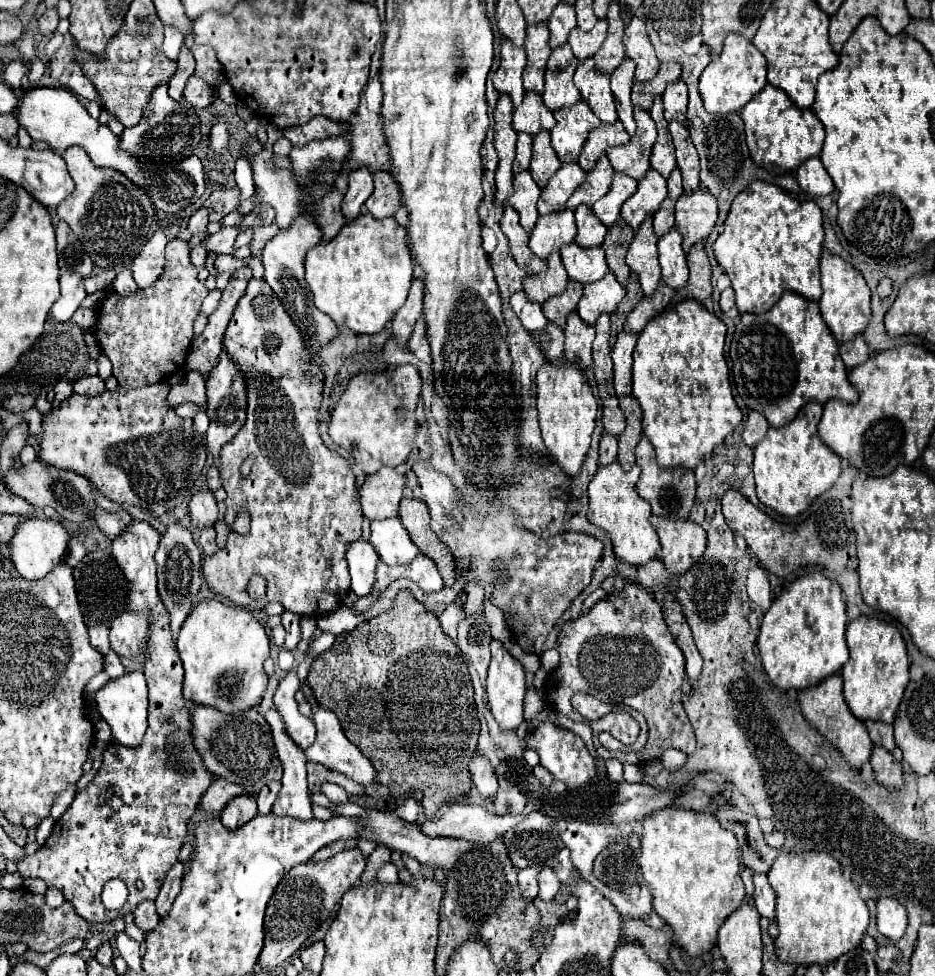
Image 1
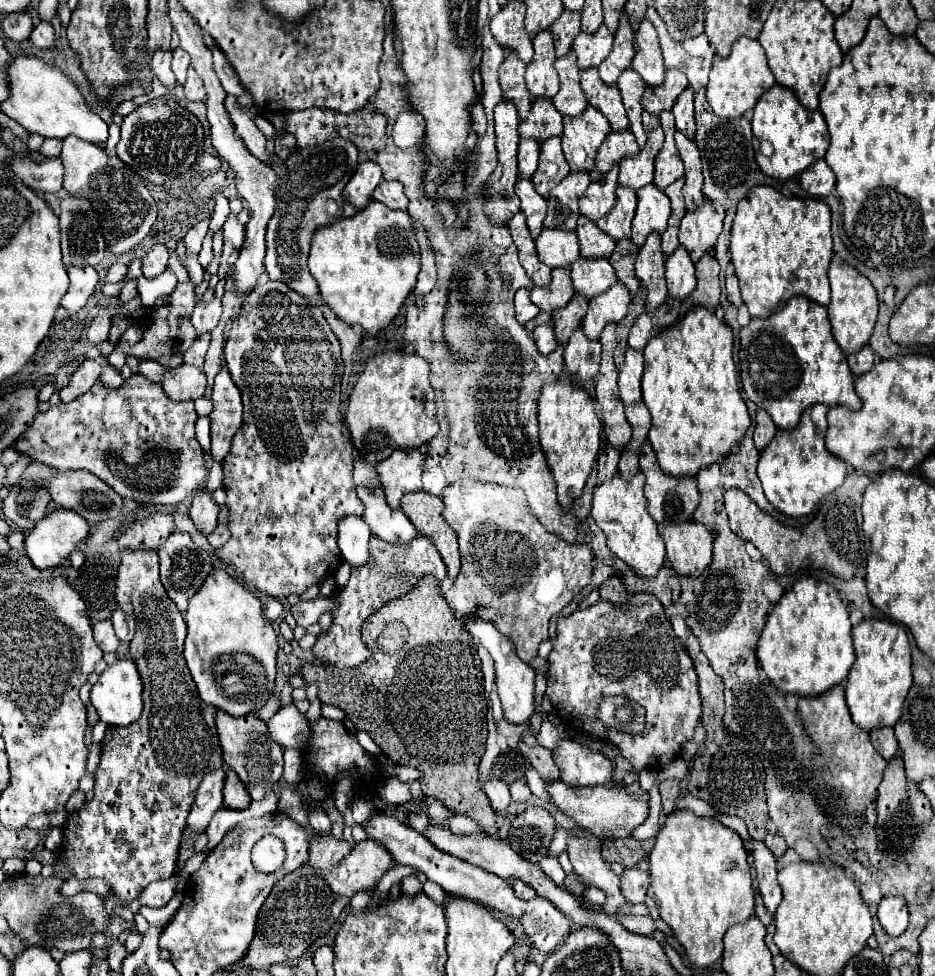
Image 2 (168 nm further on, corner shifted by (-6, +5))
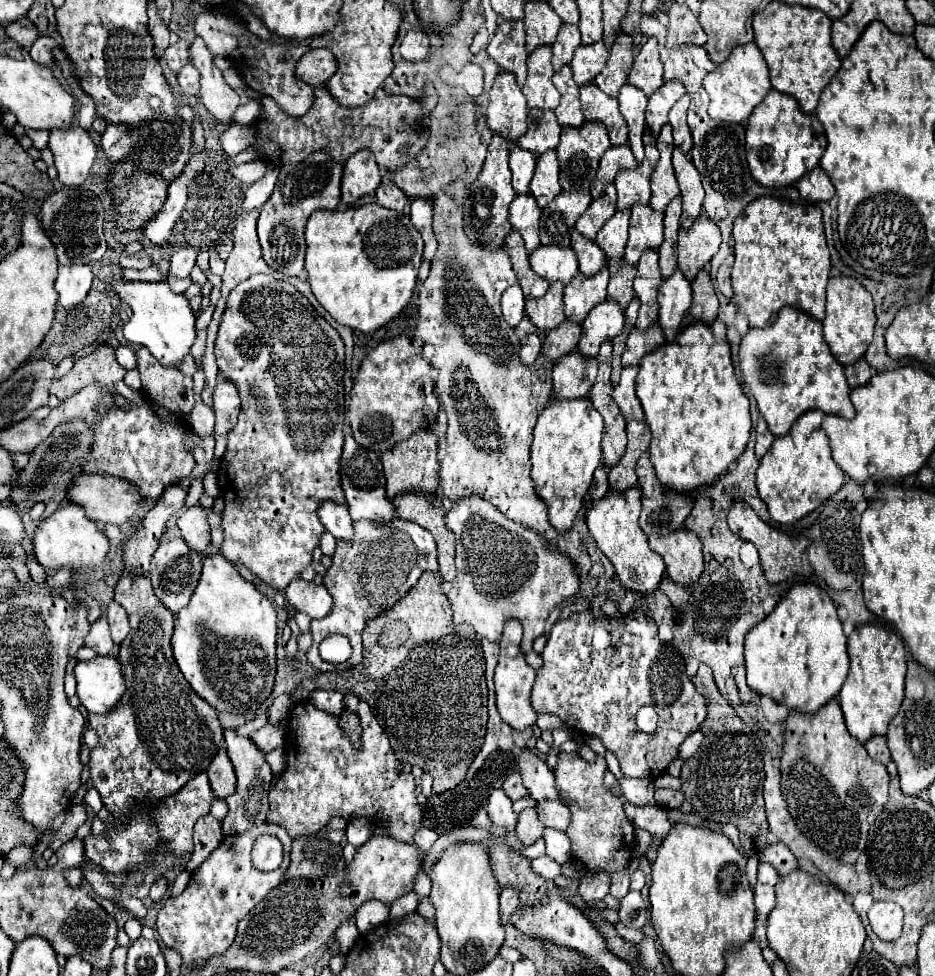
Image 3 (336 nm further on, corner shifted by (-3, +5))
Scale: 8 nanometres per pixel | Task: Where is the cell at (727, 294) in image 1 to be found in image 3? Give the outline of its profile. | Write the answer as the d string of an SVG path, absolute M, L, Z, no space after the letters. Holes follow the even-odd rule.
M725 265L719 267L719 271L717 271L717 287L727 299L733 297L733 291L731 291L731 267L725 267Z

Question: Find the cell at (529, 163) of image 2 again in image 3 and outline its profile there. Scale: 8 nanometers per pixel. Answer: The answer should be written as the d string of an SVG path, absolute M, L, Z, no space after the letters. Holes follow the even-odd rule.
M519 145L513 147L509 155L509 169L513 171L513 189L521 195L529 193L529 183L535 171L535 155L521 149Z

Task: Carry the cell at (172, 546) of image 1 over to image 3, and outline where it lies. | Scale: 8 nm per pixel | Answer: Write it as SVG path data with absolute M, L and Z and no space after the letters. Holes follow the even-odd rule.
M171 539L167 543L161 543L157 551L153 553L151 569L149 569L153 593L173 615L177 615L183 607L189 605L189 597L193 595L193 589L197 587L199 575L201 575L201 555L189 549L183 539Z

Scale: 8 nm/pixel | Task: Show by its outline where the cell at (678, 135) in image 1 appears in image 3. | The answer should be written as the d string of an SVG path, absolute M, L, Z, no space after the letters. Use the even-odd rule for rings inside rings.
M673 149L673 167L675 167L675 177L681 189L681 199L683 199L683 215L681 215L681 229L689 229L693 221L701 213L701 203L705 197L701 177L697 169L693 167L691 159L683 155L681 151Z

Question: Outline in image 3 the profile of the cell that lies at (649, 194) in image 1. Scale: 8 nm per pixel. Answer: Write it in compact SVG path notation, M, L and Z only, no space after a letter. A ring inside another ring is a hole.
M637 205L631 209L629 241L625 247L625 261L637 265L639 257L647 249L659 249L663 243L663 213L649 205Z

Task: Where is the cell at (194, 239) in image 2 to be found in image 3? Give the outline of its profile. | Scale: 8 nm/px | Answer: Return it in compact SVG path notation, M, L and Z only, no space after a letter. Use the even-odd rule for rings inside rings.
M185 247L181 251L175 251L169 261L169 275L177 277L177 279L189 277L189 273L195 265L195 257L197 257L197 249L193 249L193 247Z

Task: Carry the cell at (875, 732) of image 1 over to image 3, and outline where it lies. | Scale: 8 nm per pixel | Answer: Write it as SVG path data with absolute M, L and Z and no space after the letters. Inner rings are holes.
M871 737L867 743L865 743L867 751L869 751L869 757L877 763L889 763L889 749L887 749L887 743L885 743L885 737Z

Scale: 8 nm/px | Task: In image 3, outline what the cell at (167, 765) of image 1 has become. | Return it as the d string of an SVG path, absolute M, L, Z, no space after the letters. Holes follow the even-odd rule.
M123 571L115 587L115 601L127 611L131 623L131 631L127 639L121 643L117 657L121 673L125 677L125 693L109 713L105 715L89 713L87 717L89 729L93 729L99 737L97 747L93 747L91 751L89 767L91 767L91 781L99 791L103 805L115 817L127 817L129 823L123 829L105 823L107 825L105 837L89 835L85 839L85 855L89 857L89 861L101 865L105 871L131 873L131 871L145 871L151 863L155 847L159 845L157 827L147 813L149 807L165 799L165 795L173 795L173 791L183 787L189 779L193 779L193 775L209 767L213 755L219 751L223 743L223 727L217 719L217 711L187 685L185 677L181 675L171 655L171 635L175 619L167 607L161 607L161 603L157 603L155 595L151 593L149 577L131 577L127 571Z

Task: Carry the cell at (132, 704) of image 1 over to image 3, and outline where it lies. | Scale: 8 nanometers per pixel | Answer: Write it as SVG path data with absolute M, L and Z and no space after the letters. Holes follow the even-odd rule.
M97 655L91 661L79 661L75 665L75 681L81 705L91 713L111 711L125 691L119 663L111 655Z

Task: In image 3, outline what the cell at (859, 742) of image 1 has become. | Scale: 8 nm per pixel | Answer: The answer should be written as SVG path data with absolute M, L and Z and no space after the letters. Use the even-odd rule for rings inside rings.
M831 699L813 715L791 711L785 721L785 729L791 735L787 735L781 755L781 791L787 801L789 813L799 823L797 827L801 829L801 833L809 837L821 851L829 853L845 865L855 865L857 857L865 851L871 823L883 813L887 805L887 769L881 763L869 759L865 745L861 745L857 739L849 735L837 699Z

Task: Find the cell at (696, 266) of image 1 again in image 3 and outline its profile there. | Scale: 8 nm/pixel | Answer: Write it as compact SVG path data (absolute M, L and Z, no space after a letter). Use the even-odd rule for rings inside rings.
M705 269L697 273L695 281L691 283L691 289L693 289L693 305L691 305L689 313L693 315L695 321L711 325L719 313L719 301L715 295L711 277Z

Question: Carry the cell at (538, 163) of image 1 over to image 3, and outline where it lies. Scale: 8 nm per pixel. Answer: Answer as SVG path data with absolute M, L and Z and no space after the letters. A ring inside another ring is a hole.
M547 151L537 159L537 169L531 179L531 193L541 209L547 207L561 193L559 163L555 151Z

